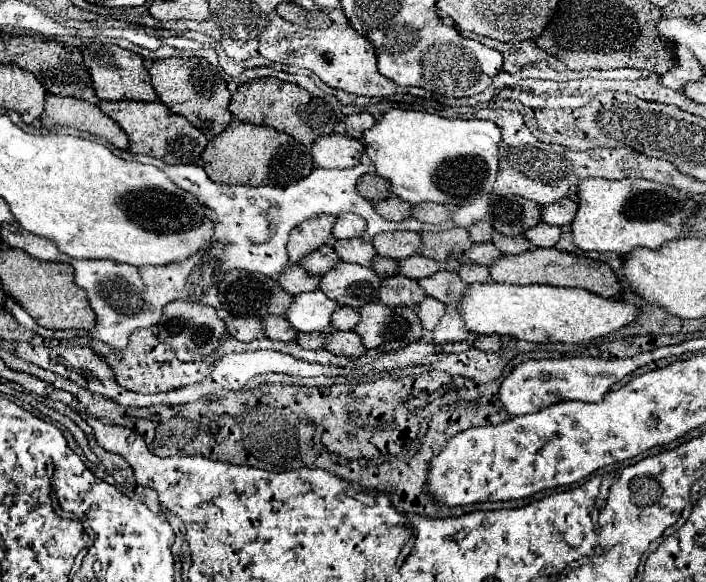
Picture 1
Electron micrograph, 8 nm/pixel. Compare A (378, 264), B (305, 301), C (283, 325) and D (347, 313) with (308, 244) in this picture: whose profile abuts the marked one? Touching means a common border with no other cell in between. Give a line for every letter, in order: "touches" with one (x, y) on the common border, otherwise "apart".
A: apart
B: apart
C: apart
D: apart

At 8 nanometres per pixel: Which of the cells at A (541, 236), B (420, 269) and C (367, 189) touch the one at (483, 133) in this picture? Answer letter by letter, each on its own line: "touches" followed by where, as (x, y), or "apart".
A: apart
B: apart
C: touches (386, 180)

